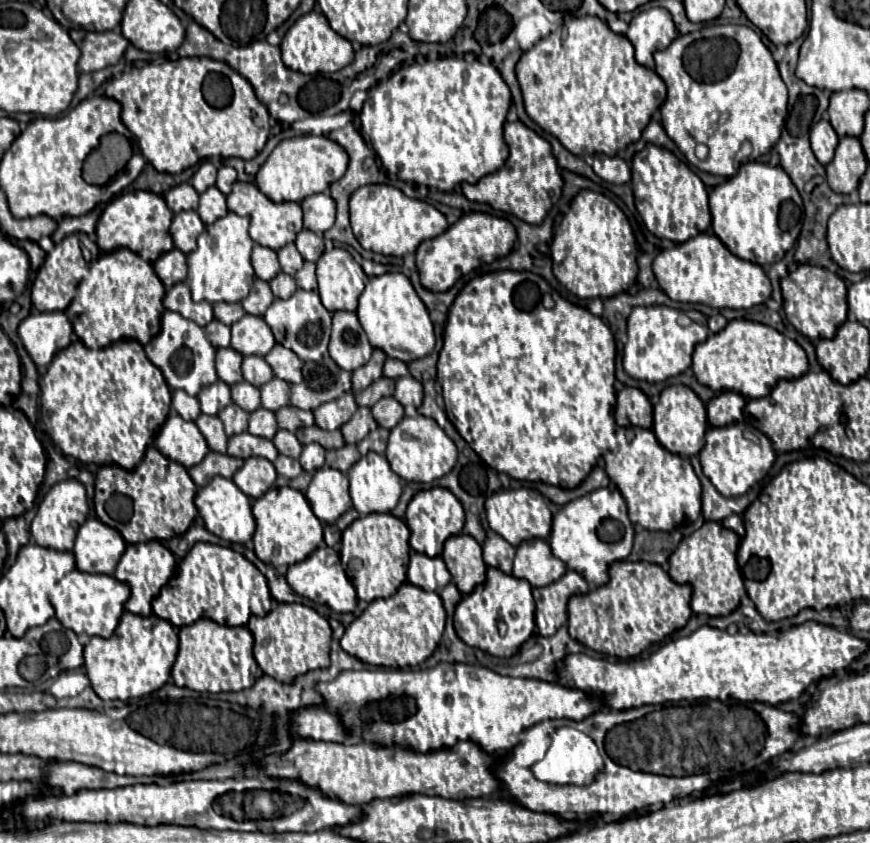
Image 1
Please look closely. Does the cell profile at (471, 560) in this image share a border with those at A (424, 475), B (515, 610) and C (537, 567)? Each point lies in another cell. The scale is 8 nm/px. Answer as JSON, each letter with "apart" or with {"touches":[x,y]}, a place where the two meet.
{"A":"apart","B":{"touches":[479,585]},"C":"apart"}

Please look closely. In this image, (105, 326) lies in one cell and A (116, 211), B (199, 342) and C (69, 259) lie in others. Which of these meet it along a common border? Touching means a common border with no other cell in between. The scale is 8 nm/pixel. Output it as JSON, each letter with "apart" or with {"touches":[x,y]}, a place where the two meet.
{"A":{"touches":[131,251]},"B":{"touches":[158,330]},"C":{"touches":[76,288]}}

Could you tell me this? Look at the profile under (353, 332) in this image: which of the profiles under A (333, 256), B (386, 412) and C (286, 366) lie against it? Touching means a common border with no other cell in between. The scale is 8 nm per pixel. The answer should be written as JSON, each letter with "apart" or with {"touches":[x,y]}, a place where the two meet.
{"A":{"touches":[344,310]},"B":"apart","C":"apart"}

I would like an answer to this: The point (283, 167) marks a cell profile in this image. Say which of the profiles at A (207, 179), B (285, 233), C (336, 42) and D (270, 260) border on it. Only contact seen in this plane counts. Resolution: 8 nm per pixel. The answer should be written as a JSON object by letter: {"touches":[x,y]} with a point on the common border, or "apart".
{"A":"apart","B":{"touches":[272,199]},"C":"apart","D":"apart"}

